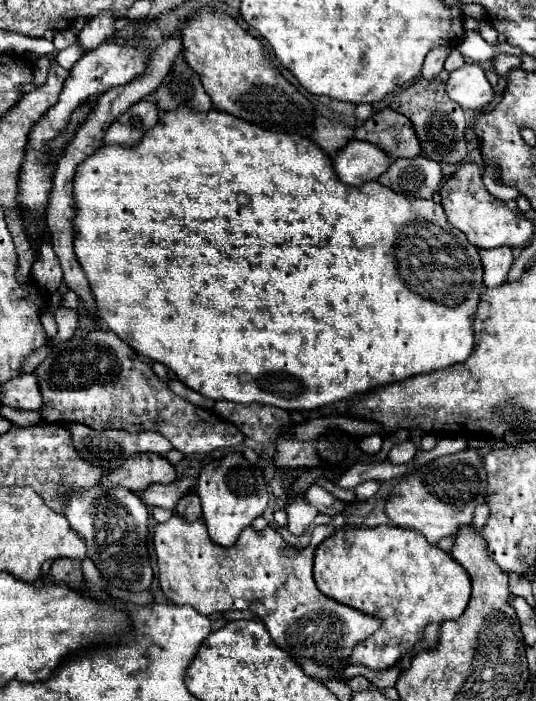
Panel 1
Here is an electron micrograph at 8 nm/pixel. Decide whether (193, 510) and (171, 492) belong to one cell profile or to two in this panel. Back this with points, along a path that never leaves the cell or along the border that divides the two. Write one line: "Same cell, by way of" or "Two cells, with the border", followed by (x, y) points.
Two cells, with the border (174, 511), (176, 505), (178, 504), (178, 501), (186, 493), (195, 490)

